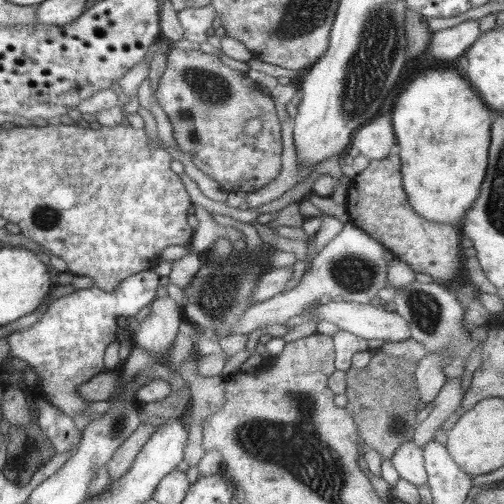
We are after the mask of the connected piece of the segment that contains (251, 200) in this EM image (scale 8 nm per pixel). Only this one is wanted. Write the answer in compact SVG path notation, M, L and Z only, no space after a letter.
M287 118L280 123L280 126L283 145L282 168L278 176L270 184L258 191L247 193L247 203L250 207L257 208L278 199L300 181L299 167L297 166L298 159L296 158L296 149L294 148L294 120Z

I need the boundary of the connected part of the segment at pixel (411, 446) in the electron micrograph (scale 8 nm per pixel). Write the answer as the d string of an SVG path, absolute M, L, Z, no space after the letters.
M413 440L404 441L390 459L399 478L408 480L417 488L428 484L424 449Z

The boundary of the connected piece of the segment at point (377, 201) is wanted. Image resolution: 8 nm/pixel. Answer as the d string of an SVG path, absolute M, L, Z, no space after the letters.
M395 149L384 160L371 160L370 165L351 178L345 204L345 208L351 218L350 222L352 222L354 226L362 228L366 234L374 237L374 240L377 240L382 246L385 246L395 258L410 264L416 273L422 272L429 274L437 282L446 280L446 282L450 284L452 280L456 280L456 278L460 276L460 266L462 266L464 261L460 259L464 256L461 240L464 236L461 234L460 229L454 225L428 220L420 216L411 207L408 195L403 187L401 168L401 159Z

